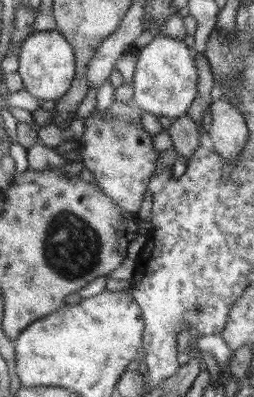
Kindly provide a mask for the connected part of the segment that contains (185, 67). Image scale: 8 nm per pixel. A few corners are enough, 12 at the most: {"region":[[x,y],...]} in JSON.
{"region":[[181,39],[140,49],[133,103],[169,119],[197,96],[198,69]]}

